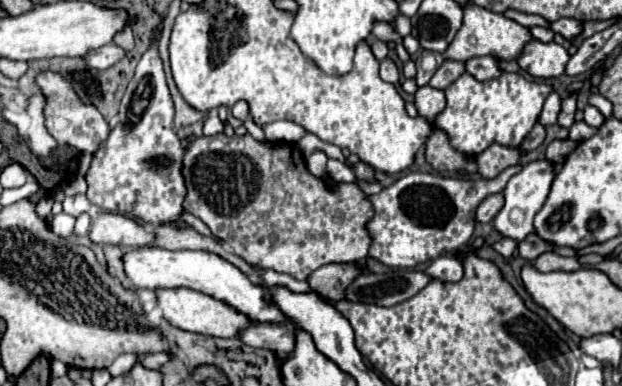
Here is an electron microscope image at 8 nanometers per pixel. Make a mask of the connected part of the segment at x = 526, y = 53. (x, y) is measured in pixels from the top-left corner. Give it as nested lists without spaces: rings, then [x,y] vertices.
[[[532,39],[524,45],[522,53],[518,55],[518,65],[532,77],[550,79],[560,77],[564,73],[568,59],[570,55],[562,45],[554,41],[542,43],[538,39]]]

